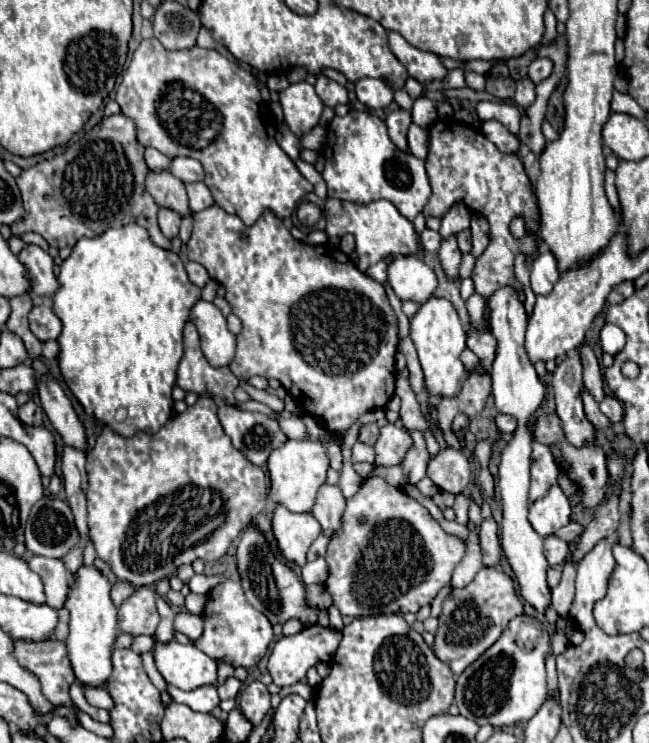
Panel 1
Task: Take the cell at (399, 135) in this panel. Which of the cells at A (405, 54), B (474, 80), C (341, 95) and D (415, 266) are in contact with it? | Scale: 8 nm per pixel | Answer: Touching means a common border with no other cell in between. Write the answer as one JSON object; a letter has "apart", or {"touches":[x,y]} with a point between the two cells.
{"A":"apart","B":"apart","C":"apart","D":"apart"}

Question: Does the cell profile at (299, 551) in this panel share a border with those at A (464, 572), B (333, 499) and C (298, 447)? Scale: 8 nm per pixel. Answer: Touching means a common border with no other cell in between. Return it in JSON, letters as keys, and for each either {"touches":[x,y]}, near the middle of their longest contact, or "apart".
{"A":"apart","B":{"touches":[317,522]},"C":{"touches":[291,510]}}

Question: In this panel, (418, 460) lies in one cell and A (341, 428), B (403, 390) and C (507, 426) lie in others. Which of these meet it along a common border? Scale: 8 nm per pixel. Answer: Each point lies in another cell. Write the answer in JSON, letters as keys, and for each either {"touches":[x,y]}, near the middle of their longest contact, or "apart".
{"A":"apart","B":{"touches":[423,438]},"C":"apart"}

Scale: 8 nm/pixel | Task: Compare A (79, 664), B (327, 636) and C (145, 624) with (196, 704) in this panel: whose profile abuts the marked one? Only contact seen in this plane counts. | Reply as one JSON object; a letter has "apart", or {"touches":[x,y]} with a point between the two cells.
{"A":"apart","B":"apart","C":"apart"}

